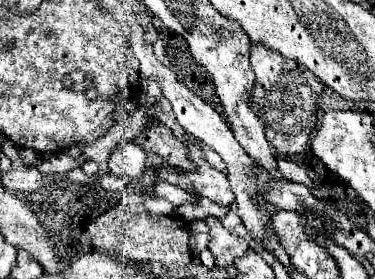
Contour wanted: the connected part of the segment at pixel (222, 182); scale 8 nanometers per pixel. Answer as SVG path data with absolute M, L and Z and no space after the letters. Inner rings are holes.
M203 160L203 168L197 168L197 172L193 170L193 176L187 176L193 190L197 192L197 196L209 198L219 206L227 206L233 204L235 194L229 188L229 180L223 172L219 172L217 168L213 168L209 162Z

